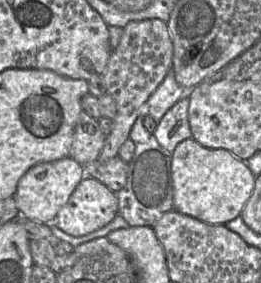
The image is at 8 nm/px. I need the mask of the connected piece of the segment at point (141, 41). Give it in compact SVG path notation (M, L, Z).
M159 19L131 21L123 27L122 35L116 48L111 51L106 68L101 75L106 93L110 94L116 103L117 113L114 117L111 133L106 137L99 158L100 162L118 156L124 142L129 138L130 131L138 117L139 108L148 100L167 73L172 68L173 45L169 36L167 23Z

